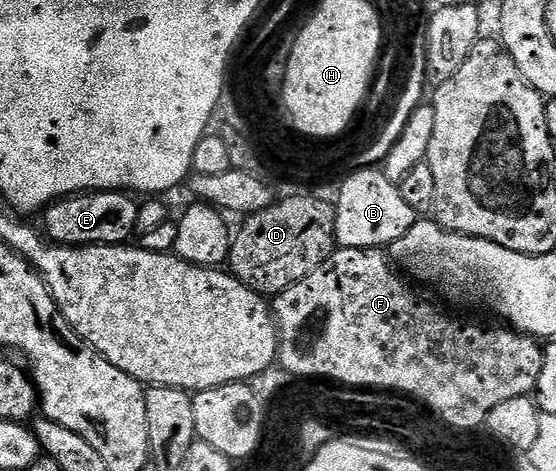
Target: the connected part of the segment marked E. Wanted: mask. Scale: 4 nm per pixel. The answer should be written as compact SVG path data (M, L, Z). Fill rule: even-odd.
M93 191L69 195L66 199L56 199L50 207L42 212L41 218L43 218L44 227L42 227L42 230L52 244L65 247L101 247L126 244L130 240L127 238L136 234L135 226L139 216L139 203L131 199L134 198L122 191Z

